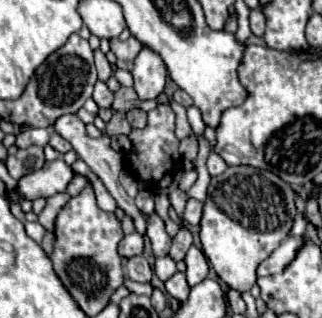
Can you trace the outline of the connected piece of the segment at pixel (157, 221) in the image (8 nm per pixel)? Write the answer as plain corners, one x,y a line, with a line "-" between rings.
152,213
150,219
148,219
148,229
146,229
146,235
152,243
152,249
154,249
154,255
156,257
166,257
168,251
170,251
170,243
172,239
166,235
166,229
164,229
164,221

